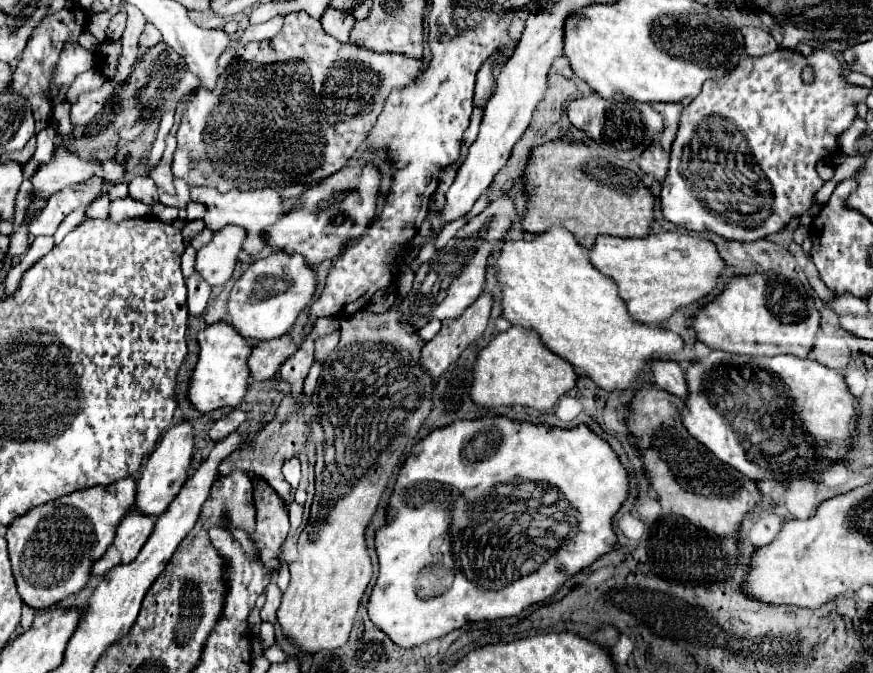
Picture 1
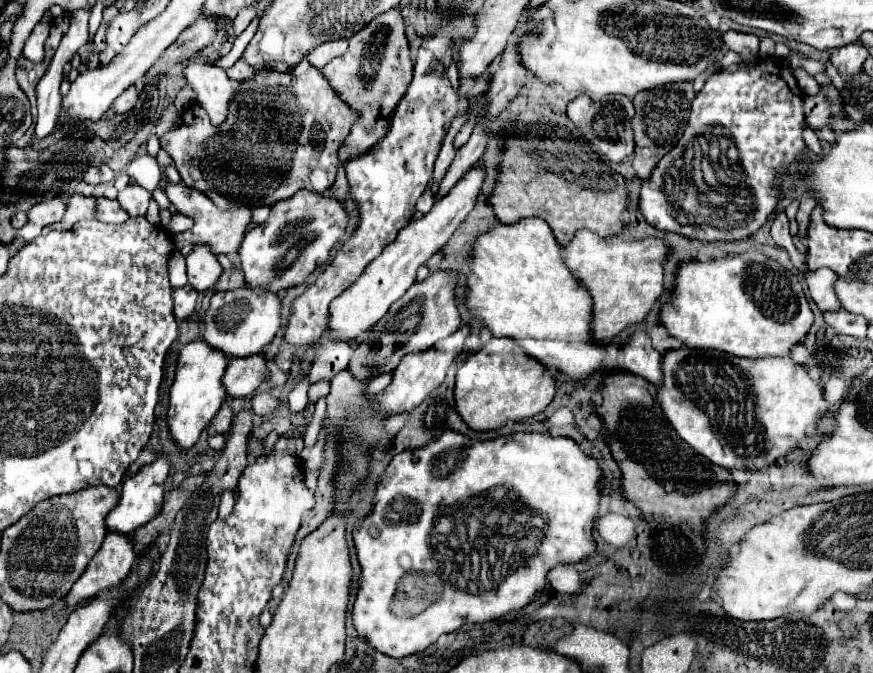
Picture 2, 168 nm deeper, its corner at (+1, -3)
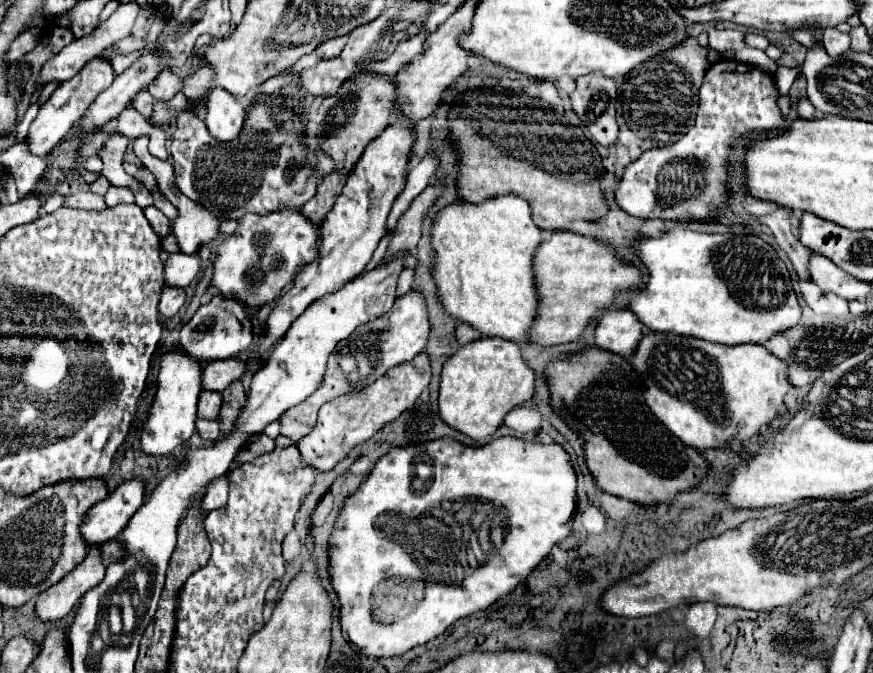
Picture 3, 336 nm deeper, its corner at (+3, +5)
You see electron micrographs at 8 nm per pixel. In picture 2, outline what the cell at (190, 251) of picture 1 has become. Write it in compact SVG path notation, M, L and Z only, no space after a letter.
M171 252L169 256L169 278L171 278L171 286L179 288L187 284L187 274L185 274L185 258L181 252Z

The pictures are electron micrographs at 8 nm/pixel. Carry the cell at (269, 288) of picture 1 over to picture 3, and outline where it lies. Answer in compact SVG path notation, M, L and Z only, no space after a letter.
M215 294L207 304L203 304L195 316L181 328L181 340L179 348L183 348L187 354L193 354L193 358L205 360L223 360L231 358L243 350L247 350L253 344L253 320L245 306L235 300L227 298L223 294Z

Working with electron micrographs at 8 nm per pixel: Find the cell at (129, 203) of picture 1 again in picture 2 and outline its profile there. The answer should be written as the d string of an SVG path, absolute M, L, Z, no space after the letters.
M97 198L95 200L95 212L97 212L97 218L101 222L125 222L129 218L129 214L125 210L121 210L119 202L117 200L109 200L109 198Z

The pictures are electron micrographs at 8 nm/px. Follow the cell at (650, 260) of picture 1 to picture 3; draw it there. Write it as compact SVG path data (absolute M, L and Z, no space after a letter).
M553 232L549 240L541 242L535 254L535 274L541 292L541 310L537 314L537 326L533 330L533 342L541 346L555 346L565 342L575 342L583 336L587 326L595 322L595 318L603 316L609 306L615 302L615 296L627 292L641 284L641 270L633 262L625 262L617 256L615 248L595 236L583 236L575 232Z

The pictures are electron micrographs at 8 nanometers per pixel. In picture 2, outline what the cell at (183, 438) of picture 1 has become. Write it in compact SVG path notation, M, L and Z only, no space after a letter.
M159 456L153 464L143 466L133 478L127 478L123 482L121 488L121 496L119 496L119 504L107 514L105 518L105 526L109 532L117 532L117 534L131 534L137 528L145 526L147 522L151 522L163 506L163 494L165 494L165 478L169 474L169 462L165 456Z

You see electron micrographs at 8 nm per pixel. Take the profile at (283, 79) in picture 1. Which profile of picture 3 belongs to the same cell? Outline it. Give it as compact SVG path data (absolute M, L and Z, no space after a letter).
M261 94L255 104L249 106L245 114L245 124L243 130L239 132L237 140L231 142L219 142L217 138L211 138L211 132L205 124L205 110L203 108L193 108L185 110L179 114L175 122L175 132L171 140L171 156L173 156L173 166L175 166L175 182L179 190L203 204L207 210L217 214L221 220L225 218L243 218L249 212L255 214L269 214L277 210L281 204L291 204L291 206L303 206L307 200L311 200L317 192L317 184L335 170L333 158L323 152L323 150L307 150L305 148L305 118L303 114L297 116L293 114L291 120L285 120L283 124L275 124L275 110L285 106L283 104L285 94Z

